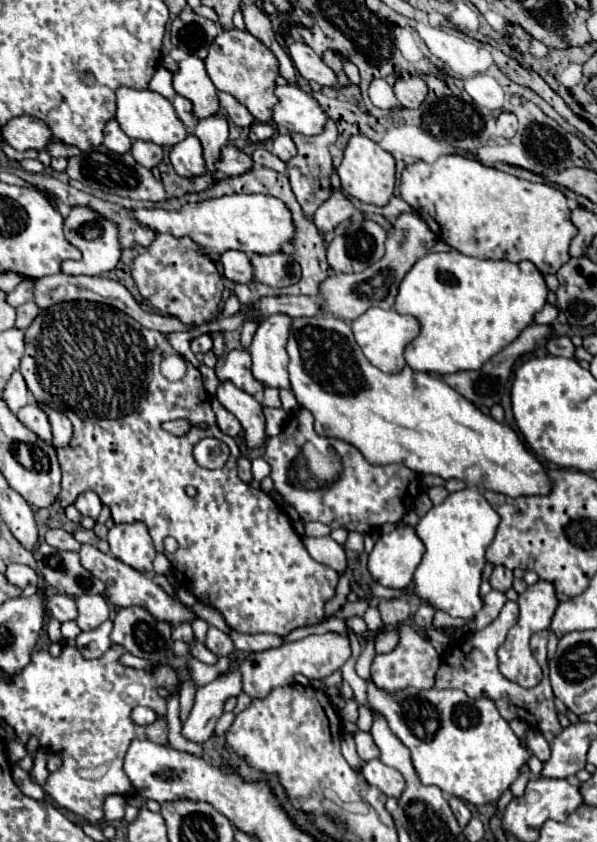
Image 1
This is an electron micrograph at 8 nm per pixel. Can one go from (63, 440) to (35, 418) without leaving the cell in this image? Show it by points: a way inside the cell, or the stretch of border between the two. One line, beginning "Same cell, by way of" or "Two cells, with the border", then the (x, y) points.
Two cells, with the border (36, 402), (38, 408), (40, 408), (40, 410), (43, 410), (46, 413), (46, 416), (48, 417), (48, 422), (50, 422), (53, 434), (53, 445)

